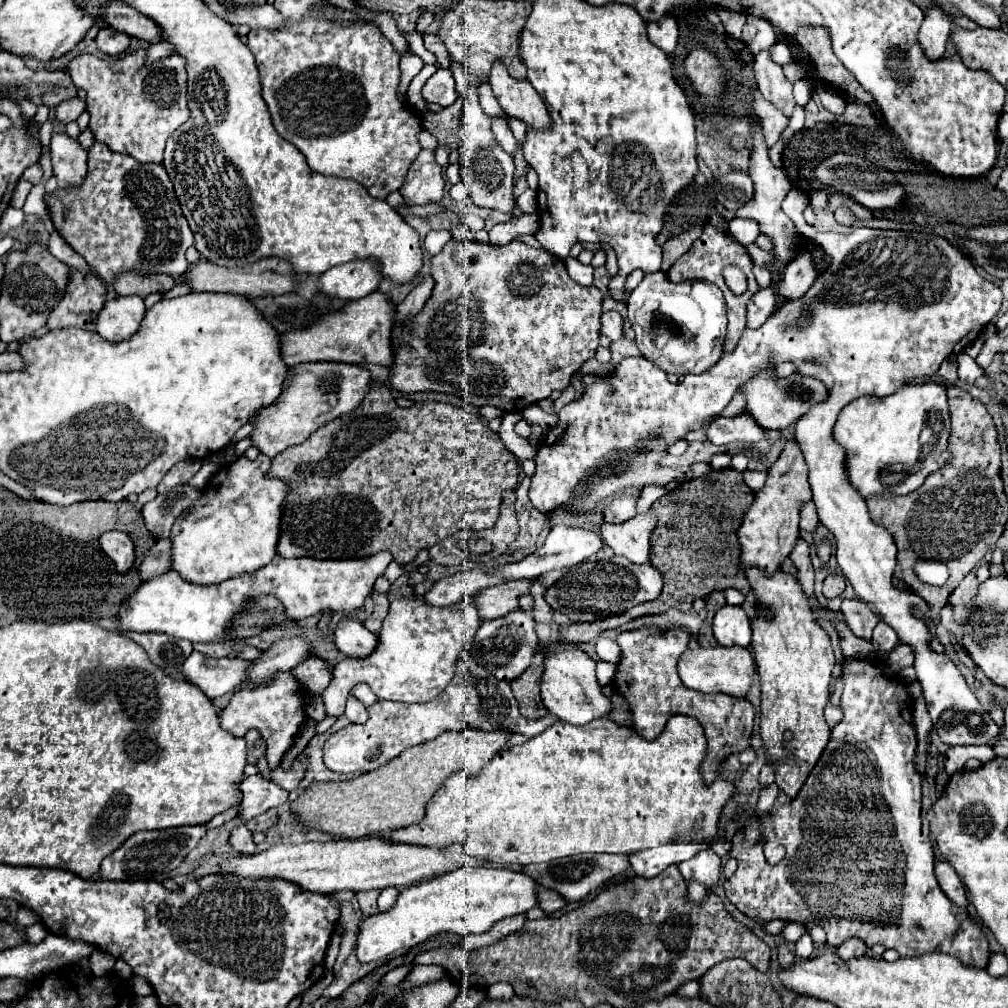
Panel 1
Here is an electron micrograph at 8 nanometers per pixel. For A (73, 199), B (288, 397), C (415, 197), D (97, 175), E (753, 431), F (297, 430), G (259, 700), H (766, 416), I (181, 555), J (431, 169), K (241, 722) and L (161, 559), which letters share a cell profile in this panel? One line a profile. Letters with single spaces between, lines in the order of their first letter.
A D
B F
C J
E
G K
H
I
L

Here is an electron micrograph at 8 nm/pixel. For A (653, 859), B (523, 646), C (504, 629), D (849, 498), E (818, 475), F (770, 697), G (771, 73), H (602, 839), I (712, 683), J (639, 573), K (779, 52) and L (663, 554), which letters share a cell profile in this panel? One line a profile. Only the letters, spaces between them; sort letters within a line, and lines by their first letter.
A
B C
D E
F
G
H
I
J
K
L

